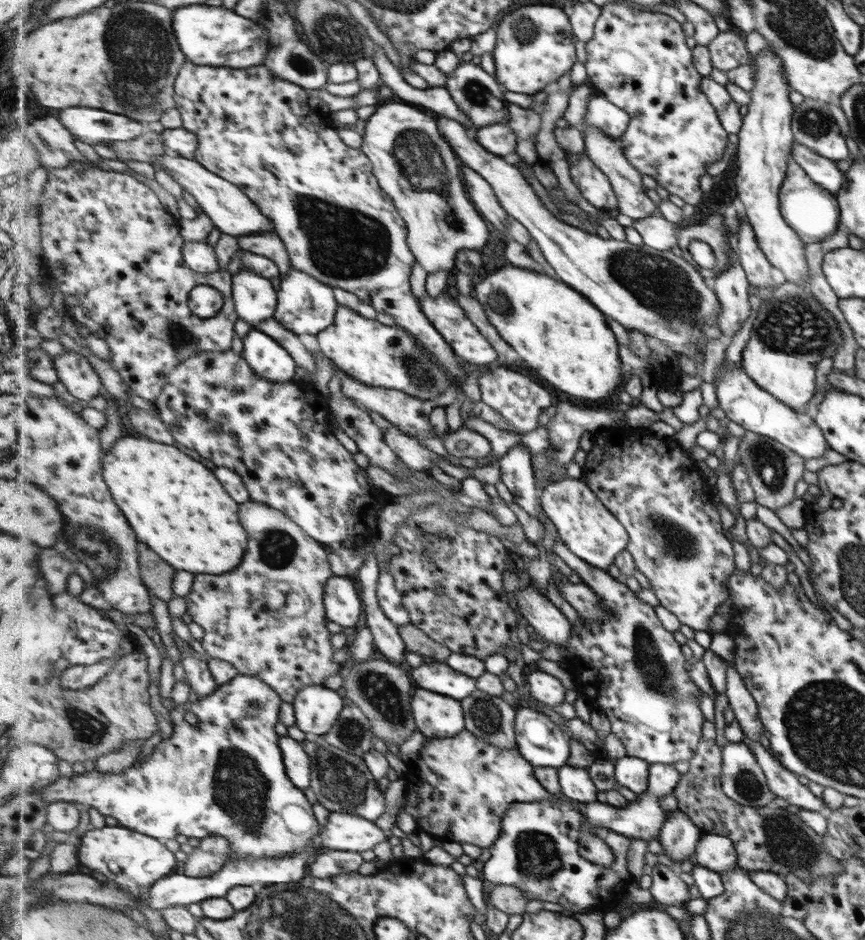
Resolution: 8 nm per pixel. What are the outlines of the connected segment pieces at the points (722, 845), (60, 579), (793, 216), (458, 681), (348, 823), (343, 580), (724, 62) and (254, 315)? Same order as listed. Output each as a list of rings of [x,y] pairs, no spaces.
[[[701,833],[693,852],[696,864],[711,869],[713,872],[726,872],[726,870],[736,868],[736,853],[729,838]]]
[[[47,548],[41,554],[41,570],[49,580],[49,588],[53,588],[53,594],[59,596],[67,592],[67,582],[69,582],[69,576],[75,573],[75,566],[63,556],[62,552]]]
[[[788,161],[788,172],[779,190],[780,212],[784,221],[804,244],[819,242],[833,235],[838,229],[839,211],[835,197],[818,184],[807,178],[795,161]]]
[[[428,661],[419,668],[413,667],[411,677],[417,687],[441,692],[457,700],[478,690],[478,679],[451,668],[446,662]]]
[[[332,812],[322,832],[323,847],[356,853],[372,851],[388,838],[389,832],[381,830],[375,821],[342,812]]]
[[[334,576],[325,586],[328,621],[344,628],[357,628],[363,622],[363,604],[352,576]]]
[[[729,30],[719,31],[719,34],[706,47],[709,53],[710,65],[713,68],[732,71],[733,68],[749,62],[743,40],[738,35],[731,34]]]
[[[240,269],[232,276],[232,289],[236,311],[252,326],[252,330],[260,322],[275,316],[279,292],[272,279],[255,271]]]

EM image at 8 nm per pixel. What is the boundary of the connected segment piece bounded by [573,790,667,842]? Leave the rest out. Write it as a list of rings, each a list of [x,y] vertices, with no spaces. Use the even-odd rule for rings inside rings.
[[[648,790],[639,794],[637,800],[629,802],[624,808],[606,805],[599,801],[593,803],[573,801],[573,804],[575,808],[582,811],[586,818],[586,822],[588,822],[590,826],[601,826],[628,836],[631,839],[641,838],[641,840],[645,842],[649,842],[653,837],[656,837],[656,839],[660,841],[661,831],[667,820],[665,812],[663,808],[661,808],[661,796],[655,796]]]

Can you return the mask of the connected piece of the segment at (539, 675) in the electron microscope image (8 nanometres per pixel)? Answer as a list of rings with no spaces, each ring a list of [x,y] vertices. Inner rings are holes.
[[[534,671],[525,680],[534,698],[547,706],[559,706],[567,698],[567,688],[559,678],[543,671]]]

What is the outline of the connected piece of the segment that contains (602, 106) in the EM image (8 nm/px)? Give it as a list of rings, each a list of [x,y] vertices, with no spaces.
[[[597,93],[593,95],[591,102],[589,102],[589,112],[585,116],[585,126],[581,128],[580,136],[584,137],[582,130],[586,128],[587,125],[595,125],[597,129],[601,129],[603,133],[612,136],[613,138],[622,137],[626,131],[628,131],[629,123],[631,123],[631,116],[623,108],[613,104],[604,95]]]

